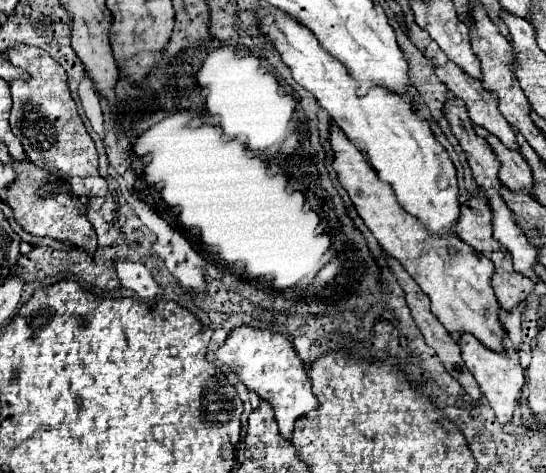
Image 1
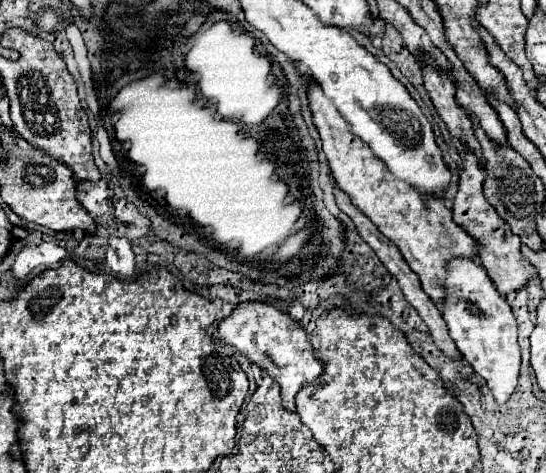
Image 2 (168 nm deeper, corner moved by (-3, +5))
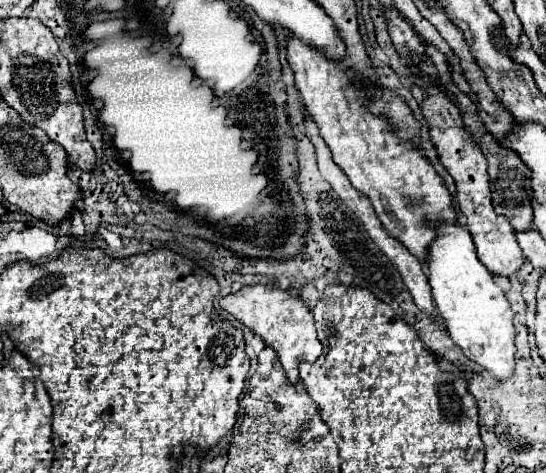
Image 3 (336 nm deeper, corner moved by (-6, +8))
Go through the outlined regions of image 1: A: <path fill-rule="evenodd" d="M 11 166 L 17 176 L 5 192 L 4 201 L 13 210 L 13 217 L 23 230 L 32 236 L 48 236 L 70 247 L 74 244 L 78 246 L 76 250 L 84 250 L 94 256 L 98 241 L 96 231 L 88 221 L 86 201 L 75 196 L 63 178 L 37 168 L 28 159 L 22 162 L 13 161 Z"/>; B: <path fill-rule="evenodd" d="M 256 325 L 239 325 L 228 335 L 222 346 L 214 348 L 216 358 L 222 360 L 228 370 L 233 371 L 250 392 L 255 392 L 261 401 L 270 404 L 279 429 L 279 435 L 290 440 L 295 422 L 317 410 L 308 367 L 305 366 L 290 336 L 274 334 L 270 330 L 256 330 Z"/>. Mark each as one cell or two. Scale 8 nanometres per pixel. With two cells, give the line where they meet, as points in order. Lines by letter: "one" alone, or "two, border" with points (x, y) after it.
A: one
B: one

